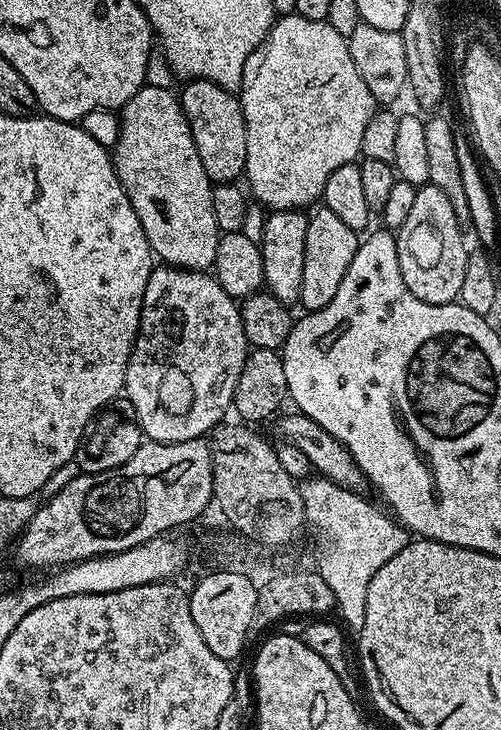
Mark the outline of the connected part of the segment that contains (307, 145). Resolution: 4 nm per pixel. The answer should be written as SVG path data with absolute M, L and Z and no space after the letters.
M295 14L281 15L268 32L259 56L256 69L251 69L238 96L248 135L243 175L250 192L252 187L251 195L257 205L273 212L308 210L323 197L326 178L338 166L353 163L361 155L362 134L366 134L366 124L377 112L378 102L370 94L370 86L362 82L354 58L350 58L346 37L338 34L327 20L310 22L310 18Z

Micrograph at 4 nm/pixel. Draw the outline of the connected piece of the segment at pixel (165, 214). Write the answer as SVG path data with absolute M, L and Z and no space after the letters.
M145 83L138 94L134 94L134 98L130 98L130 102L119 109L120 133L115 148L111 149L112 165L126 190L126 198L130 198L134 214L138 214L138 222L142 222L142 230L146 230L146 238L153 253L159 259L161 256L165 265L186 268L189 272L203 272L215 265L222 235L218 222L214 222L214 183L207 176L198 156L190 122L183 112L179 95L160 84L152 83Z

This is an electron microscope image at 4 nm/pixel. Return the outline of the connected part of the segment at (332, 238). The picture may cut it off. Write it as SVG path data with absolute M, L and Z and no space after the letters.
M320 206L308 216L302 284L298 301L299 307L304 307L305 313L317 312L322 310L322 306L330 306L338 286L342 286L342 278L346 278L346 270L350 270L350 262L360 242L361 237L358 233L350 230L346 222L341 222L338 214L334 214L334 210Z

